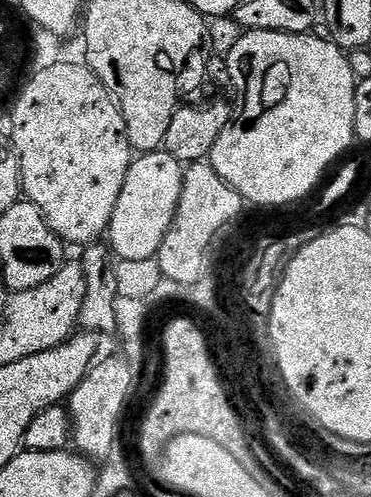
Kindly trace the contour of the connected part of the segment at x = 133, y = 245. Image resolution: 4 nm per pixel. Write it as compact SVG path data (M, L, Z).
M164 149L138 154L130 162L107 232L108 246L118 260L156 259L163 237L167 237L167 229L171 229L171 221L179 209L184 176L183 164Z

